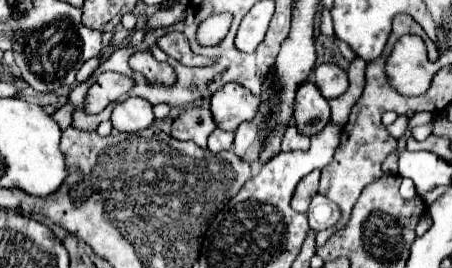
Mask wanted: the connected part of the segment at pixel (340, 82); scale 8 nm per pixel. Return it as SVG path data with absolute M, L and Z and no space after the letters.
M322 63L314 69L312 75L314 85L320 89L320 93L326 99L334 99L338 95L342 95L348 87L348 77L346 71L340 69L336 63Z

